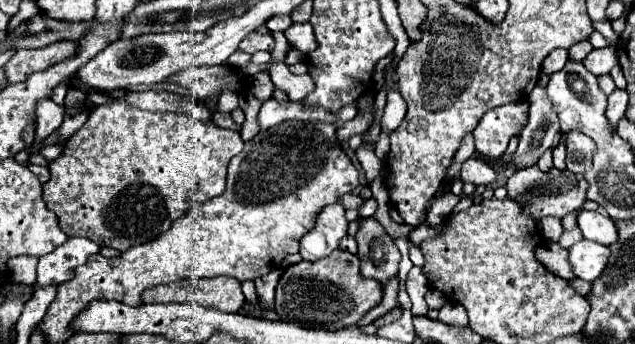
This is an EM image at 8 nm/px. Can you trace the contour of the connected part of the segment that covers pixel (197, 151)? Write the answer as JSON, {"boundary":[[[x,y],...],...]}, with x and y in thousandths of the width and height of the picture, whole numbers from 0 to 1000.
{"boundary":[[[180,291],[173,308],[154,308],[142,326],[142,343],[139,355],[104,413],[104,430],[98,442],[94,459],[82,465],[79,471],[79,523],[66,541],[66,576],[69,576],[69,593],[91,628],[91,657],[98,674],[104,674],[104,686],[129,686],[129,692],[142,692],[145,703],[157,709],[157,715],[173,715],[173,721],[183,721],[189,733],[208,721],[208,715],[217,715],[217,709],[227,709],[233,698],[243,698],[249,692],[255,674],[261,674],[271,645],[283,628],[290,628],[306,593],[312,587],[324,587],[337,570],[346,570],[356,547],[356,488],[359,488],[359,471],[365,453],[372,453],[378,436],[384,430],[384,413],[378,401],[375,384],[369,378],[356,378],[356,372],[346,372],[340,366],[337,355],[318,355],[318,349],[309,349],[290,326],[236,326],[236,320],[224,320],[224,314],[214,314],[214,308],[205,308],[198,291]]]}

